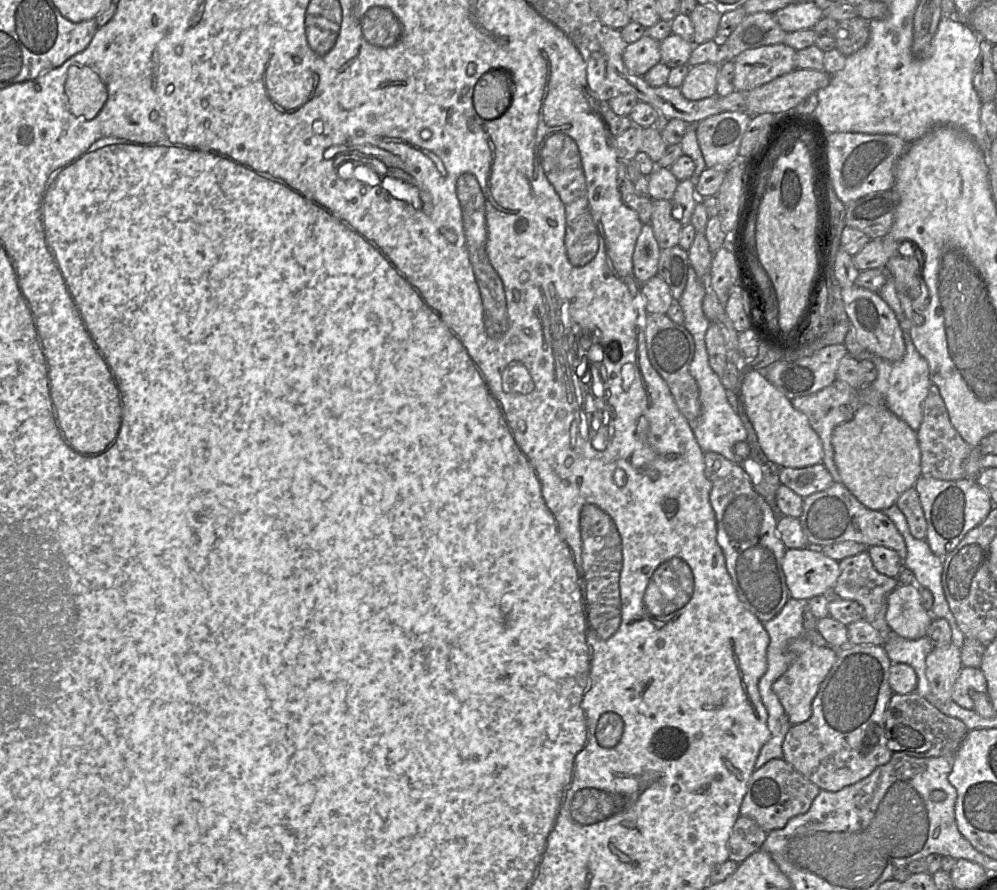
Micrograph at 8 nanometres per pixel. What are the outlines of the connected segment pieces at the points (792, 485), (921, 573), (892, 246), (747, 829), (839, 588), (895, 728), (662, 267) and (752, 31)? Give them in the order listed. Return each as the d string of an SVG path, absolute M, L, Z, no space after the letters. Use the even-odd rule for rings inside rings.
M822 463L804 468L783 467L779 479L781 484L802 498L823 491L834 483L832 475Z
M892 505L891 507L885 509L883 512L895 524L896 528L904 538L907 550L906 559L904 561L904 568L908 568L913 572L915 576L915 584L918 587L924 587L931 591L933 595L933 605L930 611L931 614L933 615L934 618L944 618L948 621L952 631L952 643L961 650L965 636L957 626L956 620L952 612L950 611L948 602L944 595L941 583L941 575L943 571L942 557L939 557L932 552L926 540L916 539L912 536L912 534L909 531L907 520L904 514L901 512L901 510L897 507L897 505Z
M887 237L873 239L853 256L853 263L859 271L883 269L893 255L901 255L901 245Z
M740 815L728 840L729 859L742 863L751 854L761 849L768 832L747 816Z
M866 550L839 561L840 575L832 595L858 602L864 608L864 620L873 623L885 599L898 585L897 578L879 573Z
M916 692L893 693L884 714L887 747L912 757L953 756L968 732L959 719L947 716Z
M679 245L660 249L657 275L667 283L675 301L684 291L689 266L688 253Z
M774 13L747 14L725 40L727 60L734 60L740 53L748 49L781 44L786 34L787 32L776 21Z

